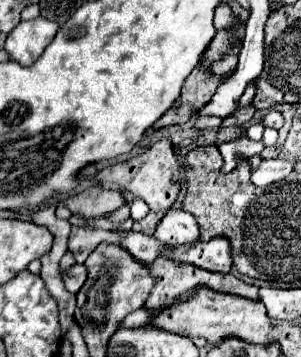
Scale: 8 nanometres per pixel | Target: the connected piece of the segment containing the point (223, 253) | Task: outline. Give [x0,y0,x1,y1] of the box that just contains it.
[168,237,232,273]

